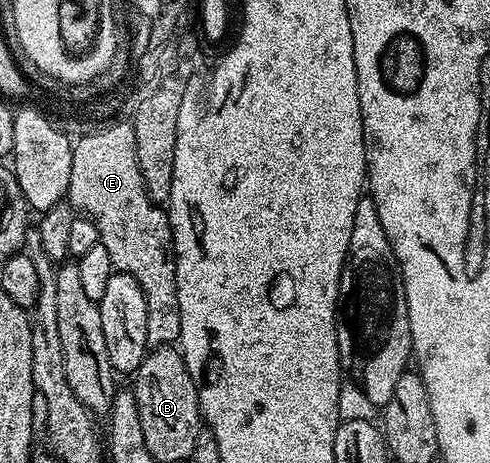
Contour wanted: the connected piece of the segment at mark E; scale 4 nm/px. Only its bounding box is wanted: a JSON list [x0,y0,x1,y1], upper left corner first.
[68,120,180,347]

